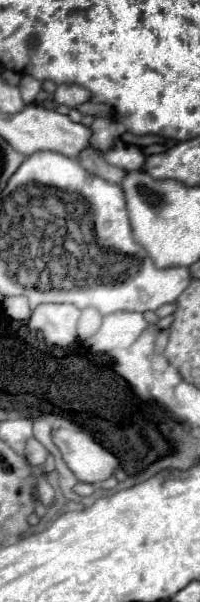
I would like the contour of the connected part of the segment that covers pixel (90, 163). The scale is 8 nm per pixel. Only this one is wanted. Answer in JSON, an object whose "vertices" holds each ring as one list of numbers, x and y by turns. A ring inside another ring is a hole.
{"vertices":[[83,151,81,157,79,157,79,161,81,161,81,165,83,165,89,173,99,175,101,179,105,179,105,181,109,181,109,183,115,183,115,185,121,185,123,175,127,175,127,171,109,165,109,163,107,163,99,153,95,153,95,151]]}

